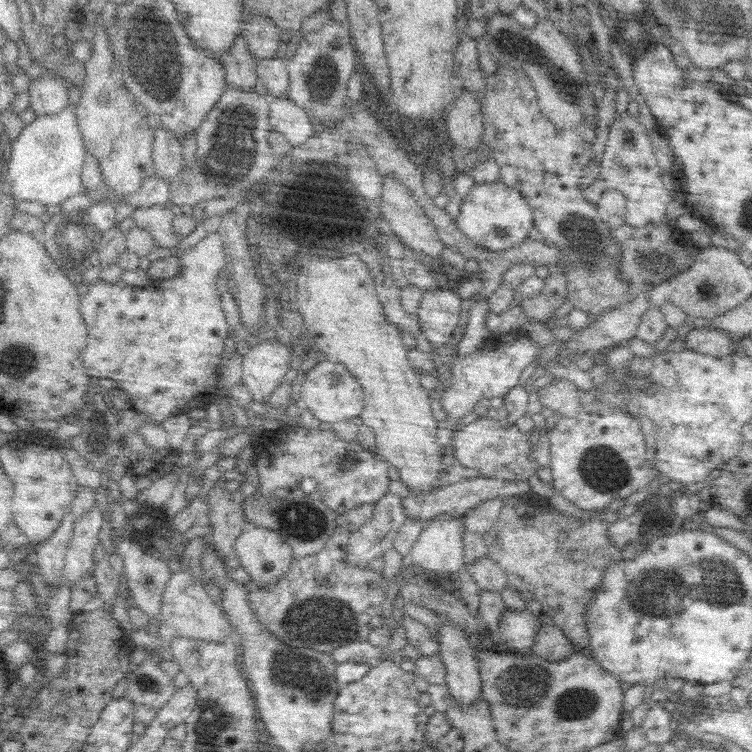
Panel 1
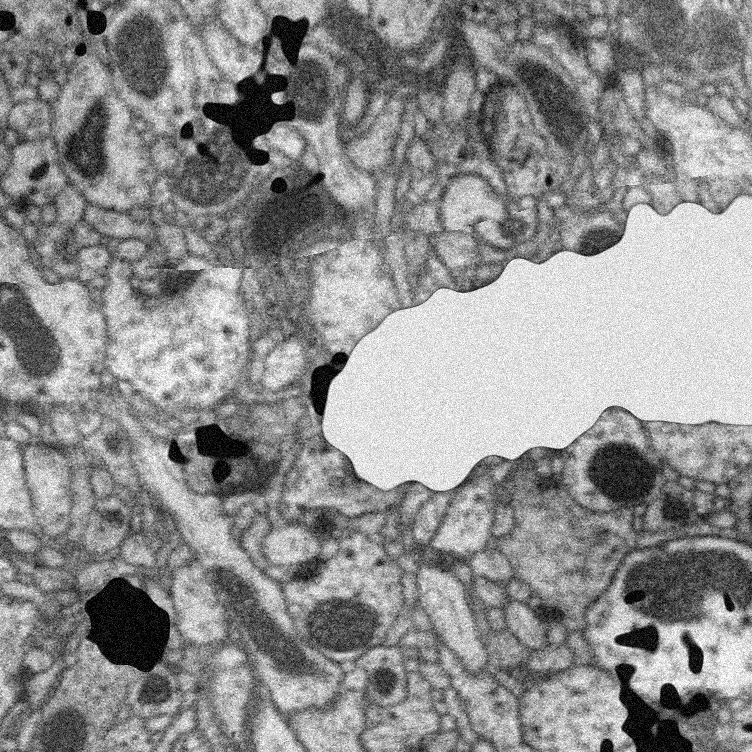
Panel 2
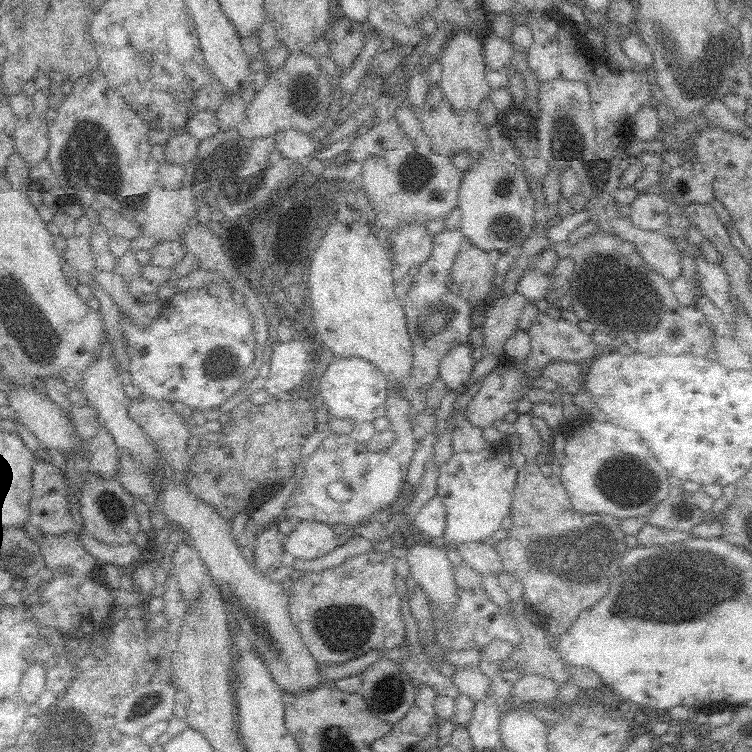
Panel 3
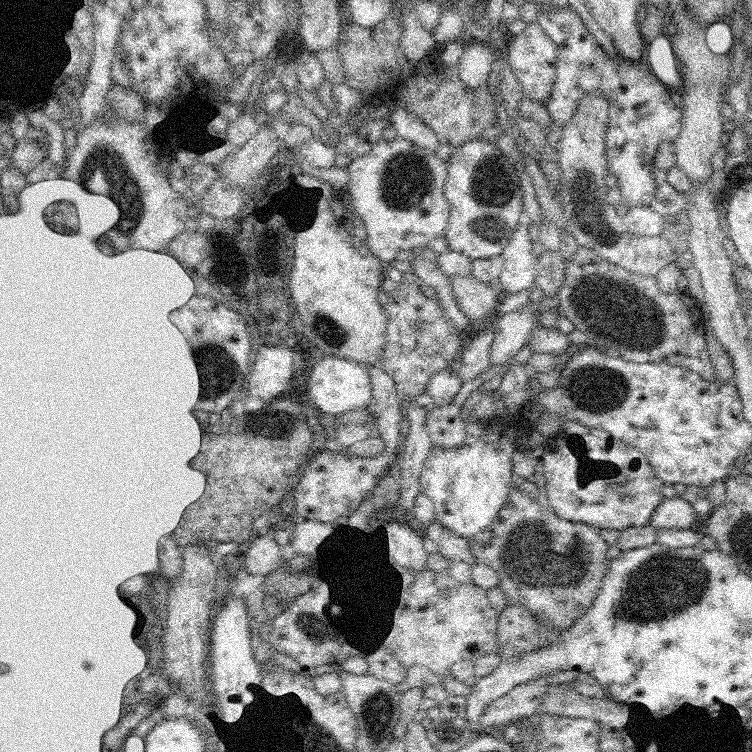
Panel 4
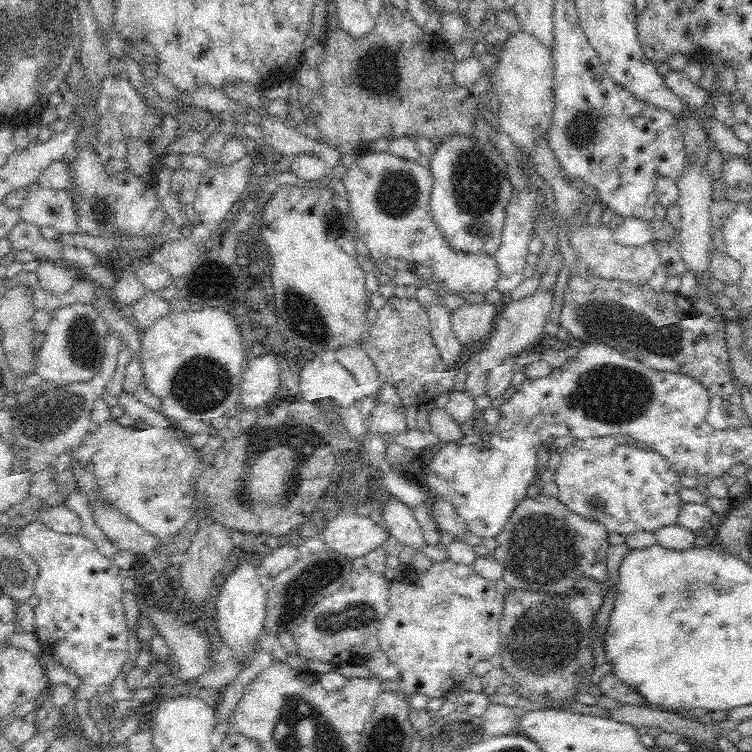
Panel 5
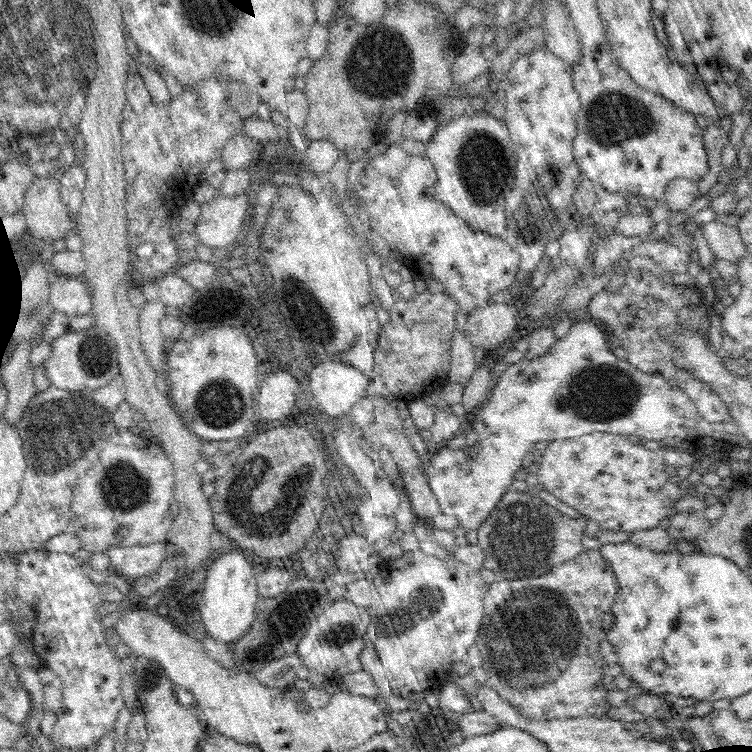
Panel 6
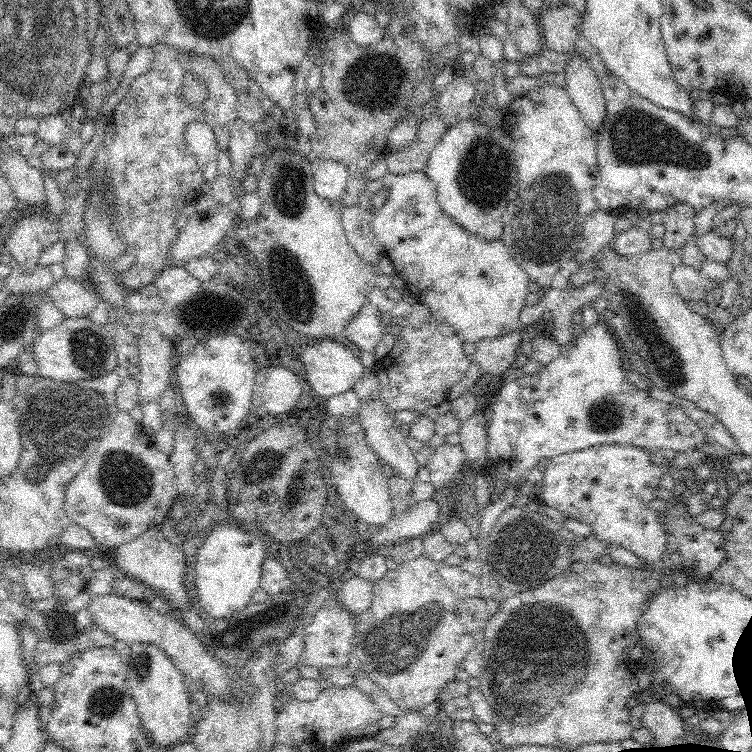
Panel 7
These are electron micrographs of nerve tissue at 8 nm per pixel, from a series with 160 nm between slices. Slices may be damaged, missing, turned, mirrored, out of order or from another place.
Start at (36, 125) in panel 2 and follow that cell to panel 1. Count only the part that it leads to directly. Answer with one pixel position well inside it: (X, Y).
(49, 97)

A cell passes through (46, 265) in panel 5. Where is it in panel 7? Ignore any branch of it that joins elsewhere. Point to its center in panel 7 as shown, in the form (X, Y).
(75, 301)

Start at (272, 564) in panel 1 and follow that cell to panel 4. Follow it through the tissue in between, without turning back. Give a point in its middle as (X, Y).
(310, 538)

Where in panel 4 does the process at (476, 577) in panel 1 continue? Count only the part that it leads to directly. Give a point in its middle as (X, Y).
(453, 547)

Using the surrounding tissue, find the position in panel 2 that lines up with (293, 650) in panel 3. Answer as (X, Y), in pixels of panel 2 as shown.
(293, 648)

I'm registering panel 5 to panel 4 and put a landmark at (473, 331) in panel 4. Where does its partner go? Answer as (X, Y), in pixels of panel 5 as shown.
(461, 334)

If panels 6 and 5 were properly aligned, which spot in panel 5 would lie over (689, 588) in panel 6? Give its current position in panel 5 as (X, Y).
(703, 597)

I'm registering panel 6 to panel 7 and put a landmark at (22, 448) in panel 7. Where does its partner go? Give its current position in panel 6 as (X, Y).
(24, 460)

